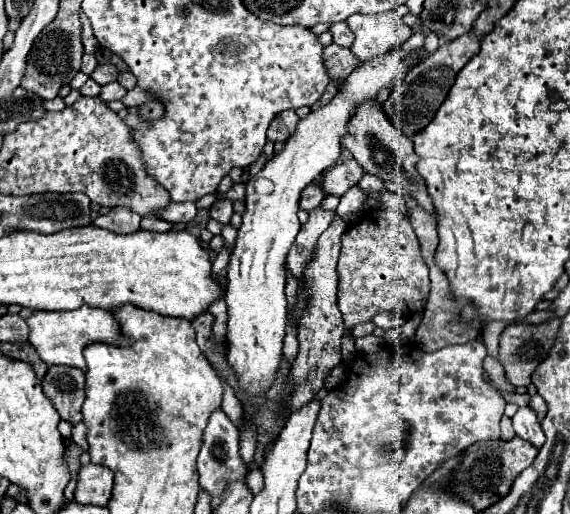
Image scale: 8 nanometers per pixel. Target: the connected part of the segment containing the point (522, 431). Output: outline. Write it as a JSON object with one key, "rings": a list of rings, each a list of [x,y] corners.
{"rings":[[[519,407],[519,411],[513,417],[513,429],[515,429],[517,437],[529,441],[537,449],[545,443],[545,433],[541,429],[541,423],[539,423],[537,415],[533,415],[533,411],[529,411],[529,407]]]}

